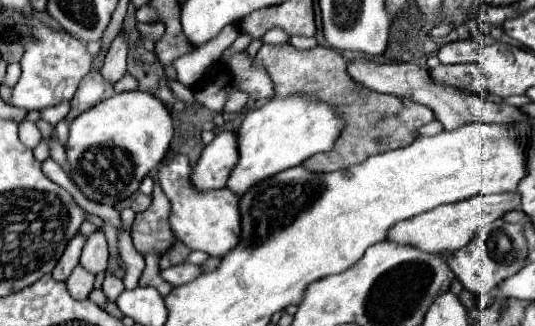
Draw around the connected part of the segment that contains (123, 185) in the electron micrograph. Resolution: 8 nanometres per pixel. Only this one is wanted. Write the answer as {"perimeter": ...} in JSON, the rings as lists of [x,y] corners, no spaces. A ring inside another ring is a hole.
{"perimeter":[[[141,90],[113,94],[71,122],[67,160],[77,172],[73,180],[87,198],[115,206],[135,194],[149,170],[163,162],[173,134],[173,118],[153,94]]]}

